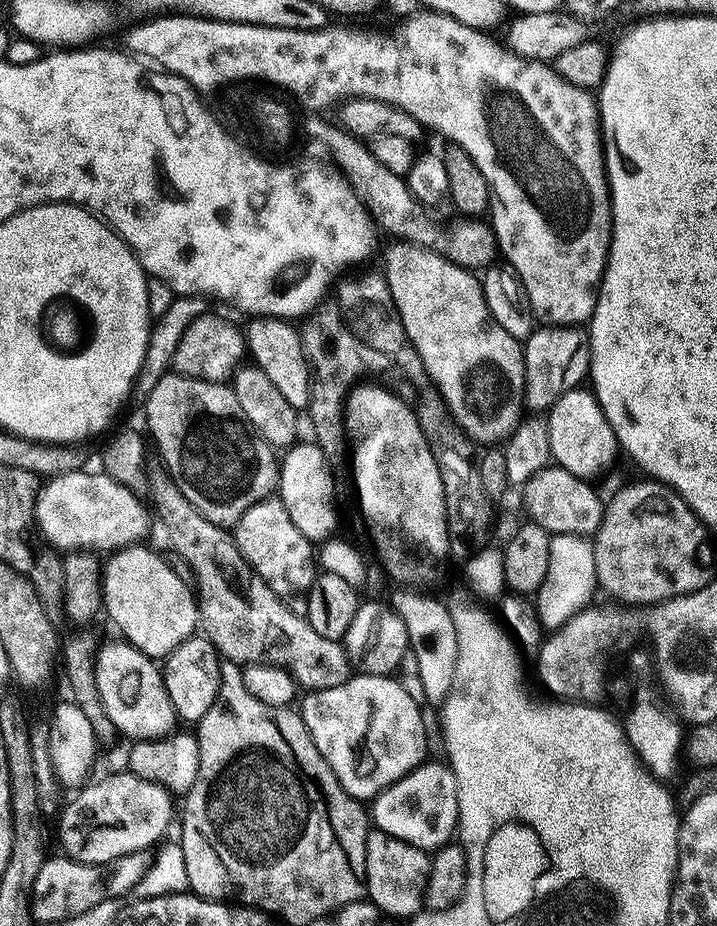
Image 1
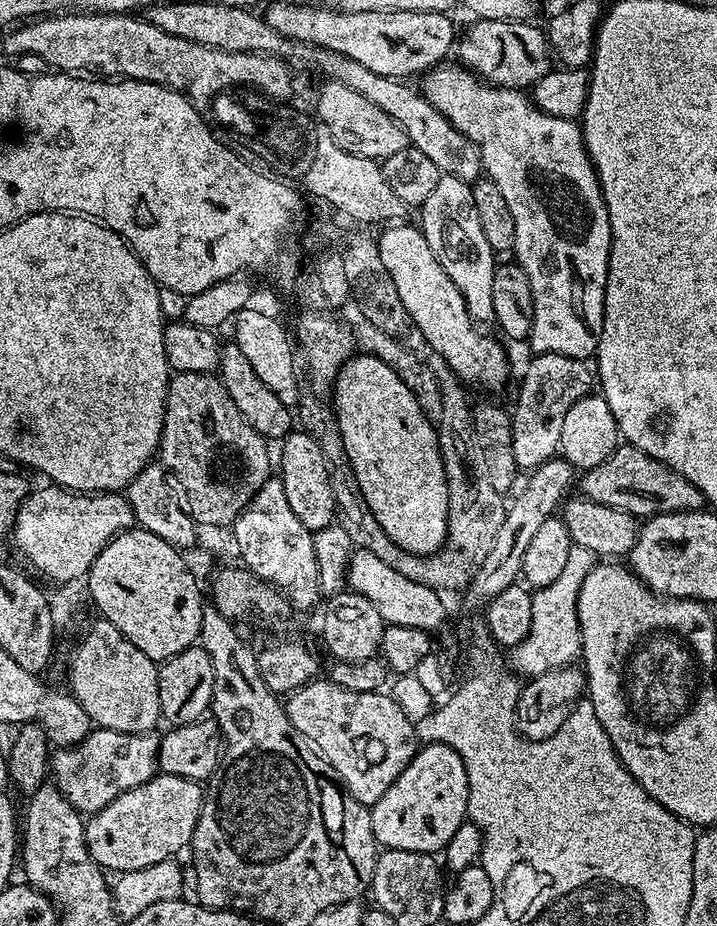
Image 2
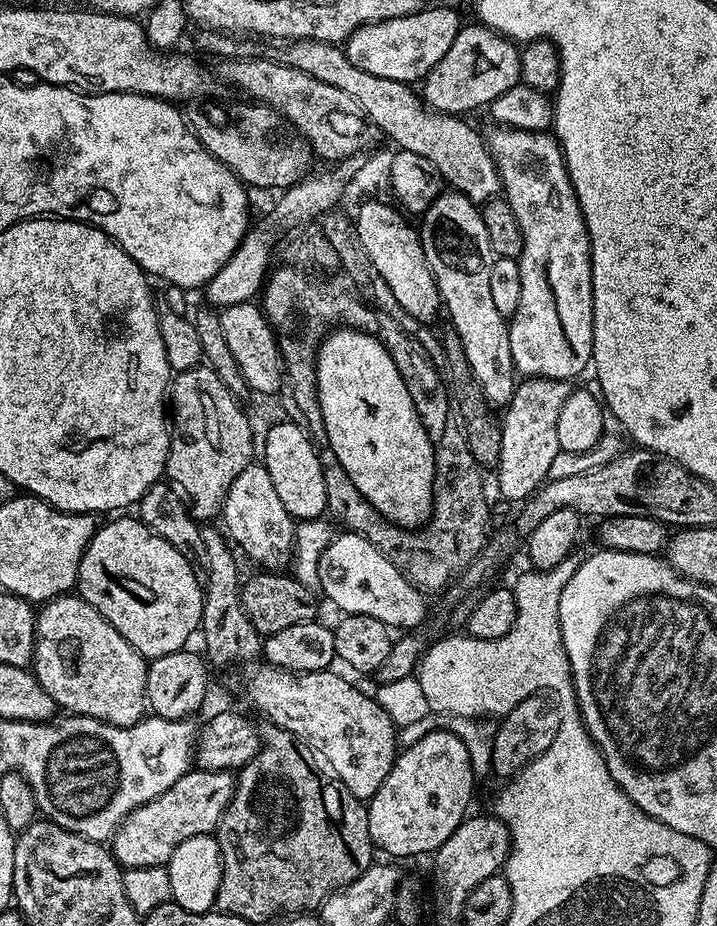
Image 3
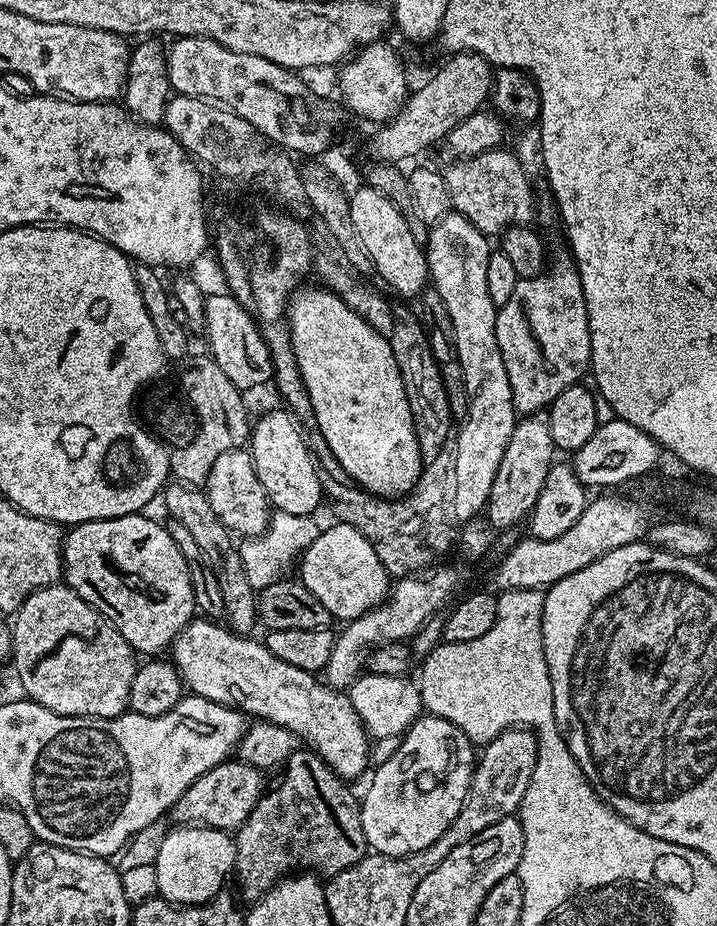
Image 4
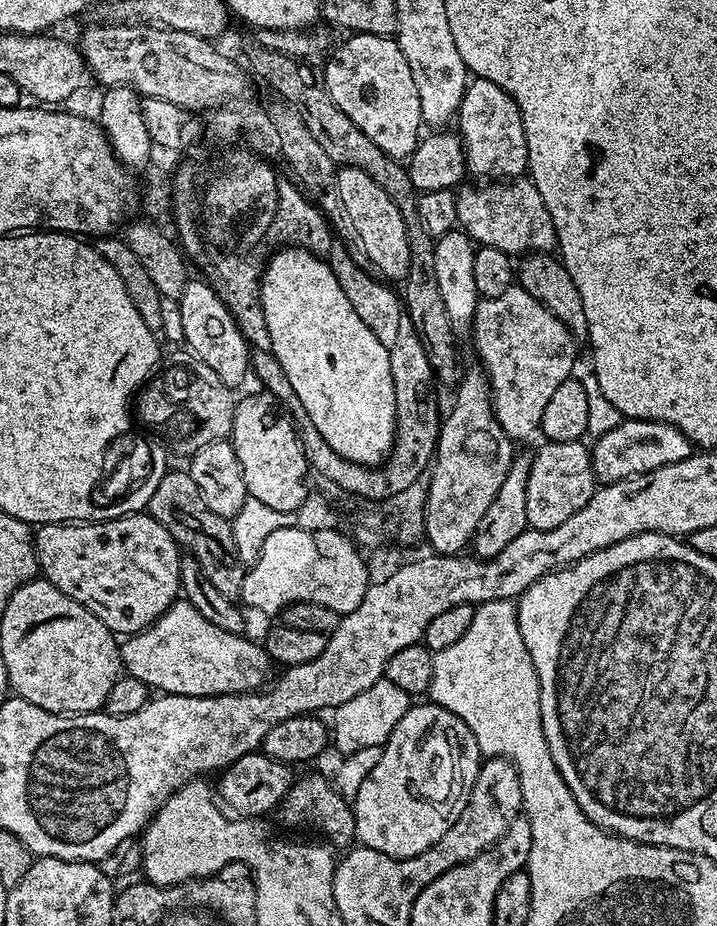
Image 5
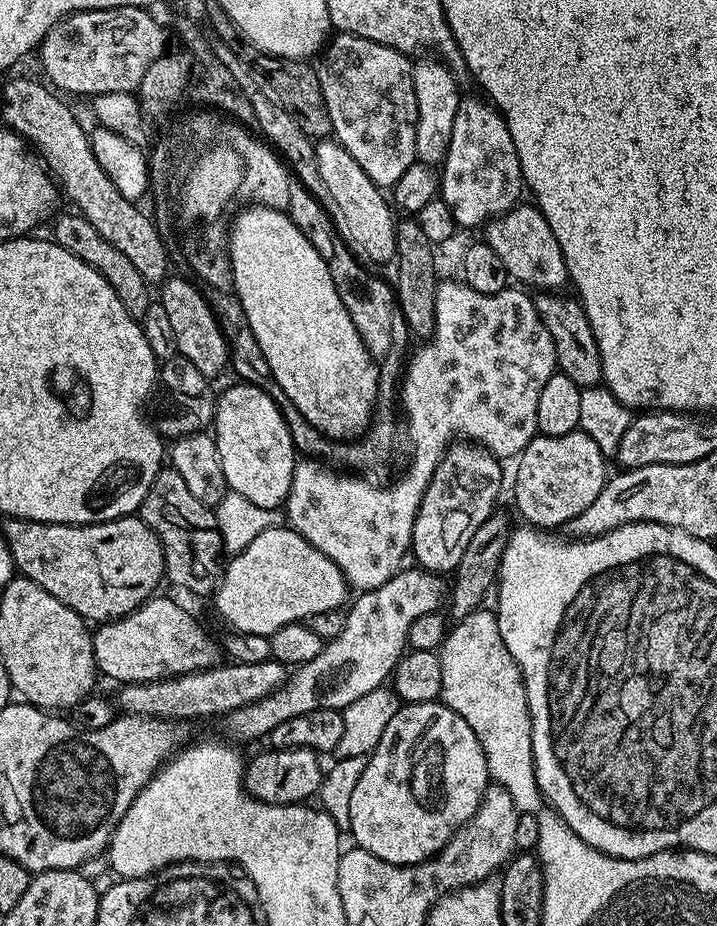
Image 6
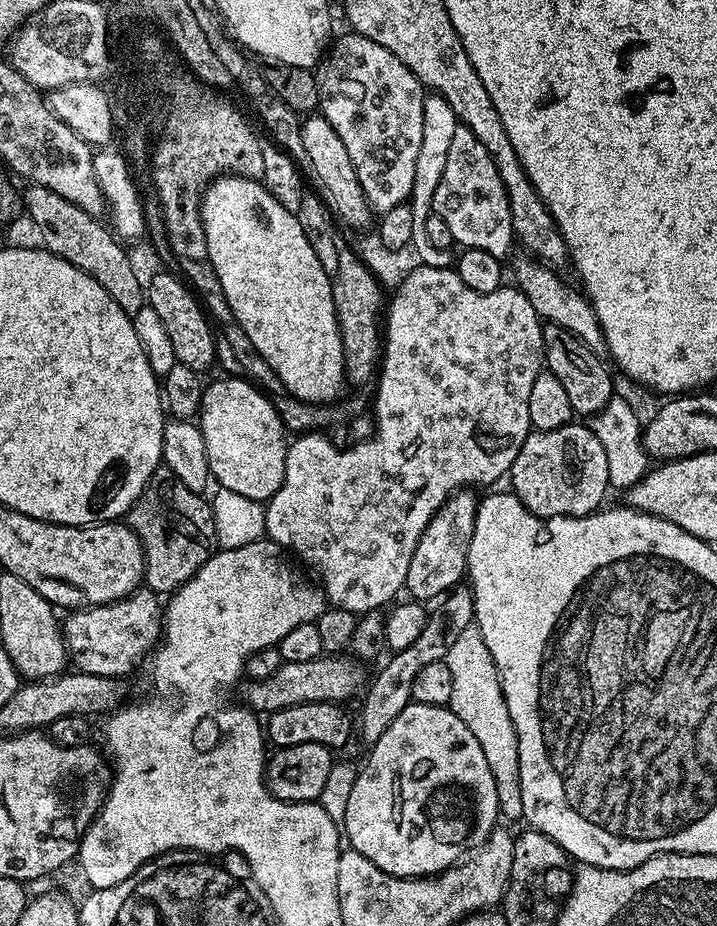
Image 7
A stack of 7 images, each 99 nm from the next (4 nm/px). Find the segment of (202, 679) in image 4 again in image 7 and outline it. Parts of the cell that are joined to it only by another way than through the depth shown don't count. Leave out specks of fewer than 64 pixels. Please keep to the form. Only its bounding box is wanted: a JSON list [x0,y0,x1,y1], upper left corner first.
[63,586,162,678]

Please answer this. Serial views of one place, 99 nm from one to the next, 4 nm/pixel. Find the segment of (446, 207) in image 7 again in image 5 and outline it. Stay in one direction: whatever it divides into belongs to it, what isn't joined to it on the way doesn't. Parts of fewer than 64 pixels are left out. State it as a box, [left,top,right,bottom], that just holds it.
[458,76,528,182]

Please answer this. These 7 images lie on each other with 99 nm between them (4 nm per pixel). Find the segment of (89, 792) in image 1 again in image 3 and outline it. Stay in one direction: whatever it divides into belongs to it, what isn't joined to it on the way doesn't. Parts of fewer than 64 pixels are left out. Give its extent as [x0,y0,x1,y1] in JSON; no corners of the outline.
[110,768,236,870]

